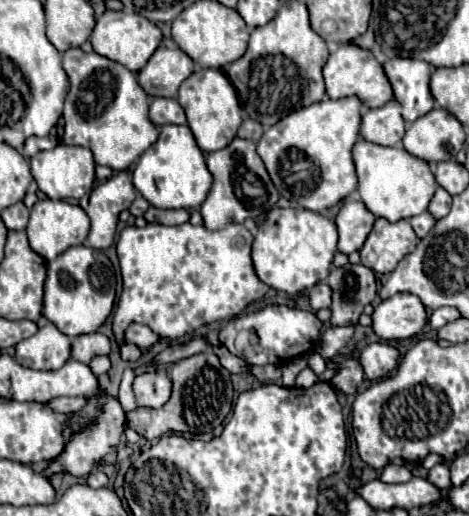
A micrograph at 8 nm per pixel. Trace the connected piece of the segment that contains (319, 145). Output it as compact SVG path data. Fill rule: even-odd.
M356 96L340 98L340 100L322 100L316 104L310 104L306 108L300 108L274 126L270 126L264 136L258 142L258 156L266 164L266 170L274 182L274 186L280 190L282 196L294 198L300 206L320 212L326 208L332 208L340 200L344 200L350 192L356 190L358 180L356 180L356 168L352 162L352 146L358 140L360 134L360 108L362 102ZM288 148L296 148L304 152L312 164L318 168L318 178L314 182L302 182L300 184L300 194L296 194L294 186L284 188L284 176L280 172L282 168L282 156Z

